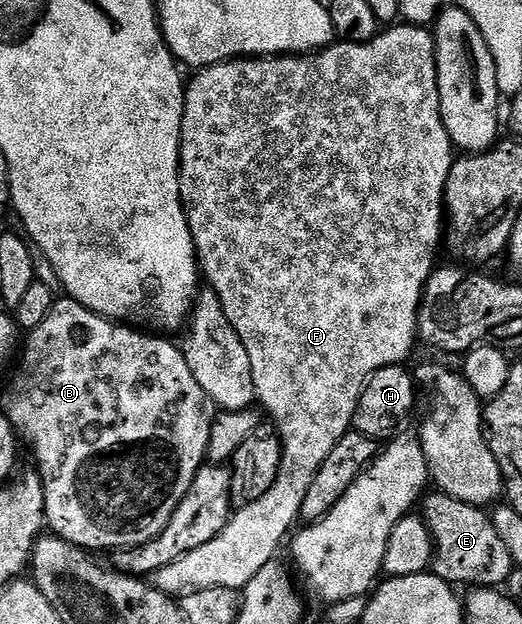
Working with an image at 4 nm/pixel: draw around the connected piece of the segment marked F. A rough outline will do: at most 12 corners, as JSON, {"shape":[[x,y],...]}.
{"shape":[[396,23],[187,82],[180,201],[284,458],[240,591],[407,362],[454,146]]}

